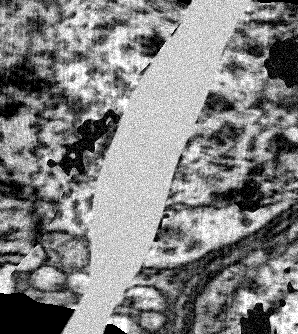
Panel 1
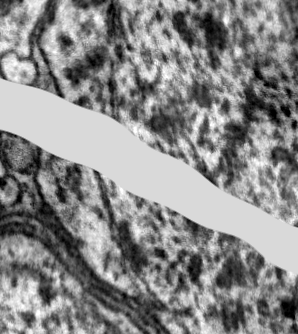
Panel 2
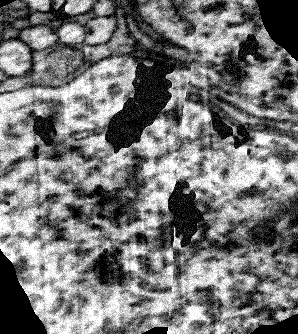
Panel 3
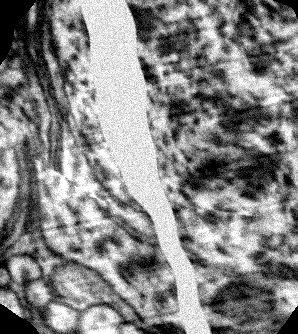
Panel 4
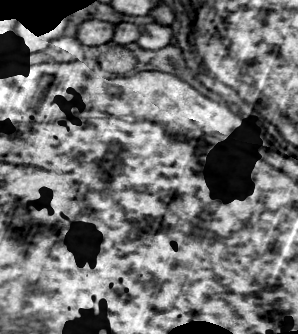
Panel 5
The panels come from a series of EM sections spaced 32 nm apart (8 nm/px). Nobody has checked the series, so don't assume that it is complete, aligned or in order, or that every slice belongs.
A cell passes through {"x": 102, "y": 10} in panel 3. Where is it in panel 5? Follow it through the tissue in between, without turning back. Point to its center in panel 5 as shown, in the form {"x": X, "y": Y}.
{"x": 162, "y": 14}

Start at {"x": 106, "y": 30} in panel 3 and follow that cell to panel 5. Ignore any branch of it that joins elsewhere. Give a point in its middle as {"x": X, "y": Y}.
{"x": 154, "y": 36}

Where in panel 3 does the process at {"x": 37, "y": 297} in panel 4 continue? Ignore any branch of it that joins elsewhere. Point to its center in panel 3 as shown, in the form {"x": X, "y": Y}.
{"x": 70, "y": 34}

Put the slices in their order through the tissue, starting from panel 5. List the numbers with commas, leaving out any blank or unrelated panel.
5, 1, 2, 4, 3

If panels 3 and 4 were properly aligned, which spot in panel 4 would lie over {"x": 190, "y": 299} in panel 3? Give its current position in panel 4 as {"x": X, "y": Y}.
{"x": 272, "y": 74}

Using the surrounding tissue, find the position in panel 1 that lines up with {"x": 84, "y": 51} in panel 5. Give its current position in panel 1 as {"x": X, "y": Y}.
{"x": 43, "y": 261}

